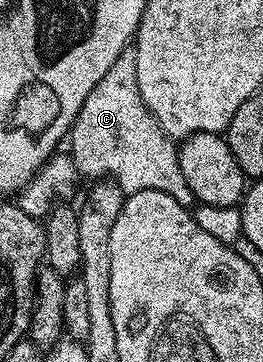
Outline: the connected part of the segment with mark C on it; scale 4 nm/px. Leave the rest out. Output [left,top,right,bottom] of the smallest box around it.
[70,50,182,196]

